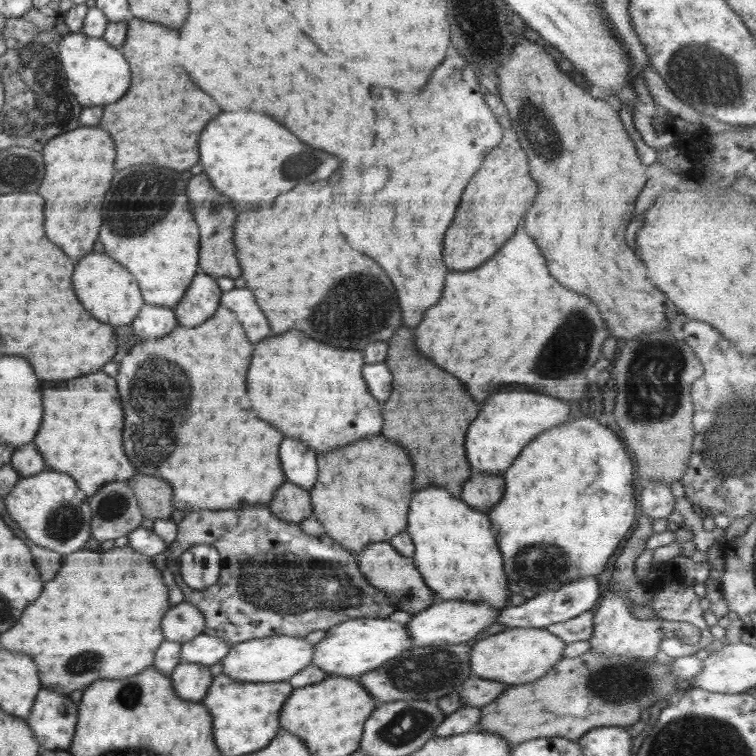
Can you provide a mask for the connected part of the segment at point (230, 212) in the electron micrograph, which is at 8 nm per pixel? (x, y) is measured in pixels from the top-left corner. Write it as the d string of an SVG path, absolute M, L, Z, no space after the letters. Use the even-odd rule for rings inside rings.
M201 173L190 182L186 188L186 194L190 198L190 206L194 219L199 226L199 267L204 274L212 276L214 279L228 277L236 279L242 270L238 264L236 246L234 246L234 226L236 214L234 202L228 196L222 196L208 180L206 173Z

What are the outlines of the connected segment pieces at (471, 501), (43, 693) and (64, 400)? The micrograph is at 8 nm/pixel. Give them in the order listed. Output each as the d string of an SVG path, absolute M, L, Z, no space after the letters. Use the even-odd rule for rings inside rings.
M474 472L464 483L461 499L473 509L488 514L504 496L502 474Z
M41 687L32 710L26 719L29 728L40 743L40 753L66 750L72 744L78 725L79 705L69 695ZM66 709L66 714L62 714Z
M94 372L90 376L80 376L74 380L62 380L54 388L44 390L44 420L33 443L44 457L45 464L48 464L46 469L52 468L70 474L78 488L84 491L86 496L91 497L104 485L114 481L126 481L137 473L124 454L122 430L124 430L124 410L116 390L116 380L104 372Z

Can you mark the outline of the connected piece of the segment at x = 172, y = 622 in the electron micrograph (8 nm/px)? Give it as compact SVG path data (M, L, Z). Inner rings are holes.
M183 601L170 607L164 614L160 627L164 639L182 644L203 633L204 615L194 604Z

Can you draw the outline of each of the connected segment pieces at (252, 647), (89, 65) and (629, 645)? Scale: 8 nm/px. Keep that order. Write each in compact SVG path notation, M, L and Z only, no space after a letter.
M272 635L252 639L232 646L230 652L220 660L224 675L246 683L269 683L286 681L308 667L314 656L314 646L305 637Z
M82 32L68 33L59 45L60 62L70 92L83 107L100 105L120 100L130 88L130 65L120 48L101 37L94 38Z
M610 591L606 592L604 598L598 609L594 613L594 628L592 637L590 637L589 643L592 651L598 651L606 655L630 655L638 659L644 659L650 661L657 658L660 655L660 642L664 639L670 639L674 637L674 630L670 628L672 621L664 621L662 619L646 619L634 617L630 610L632 610L632 602L626 597L626 593L622 591Z

